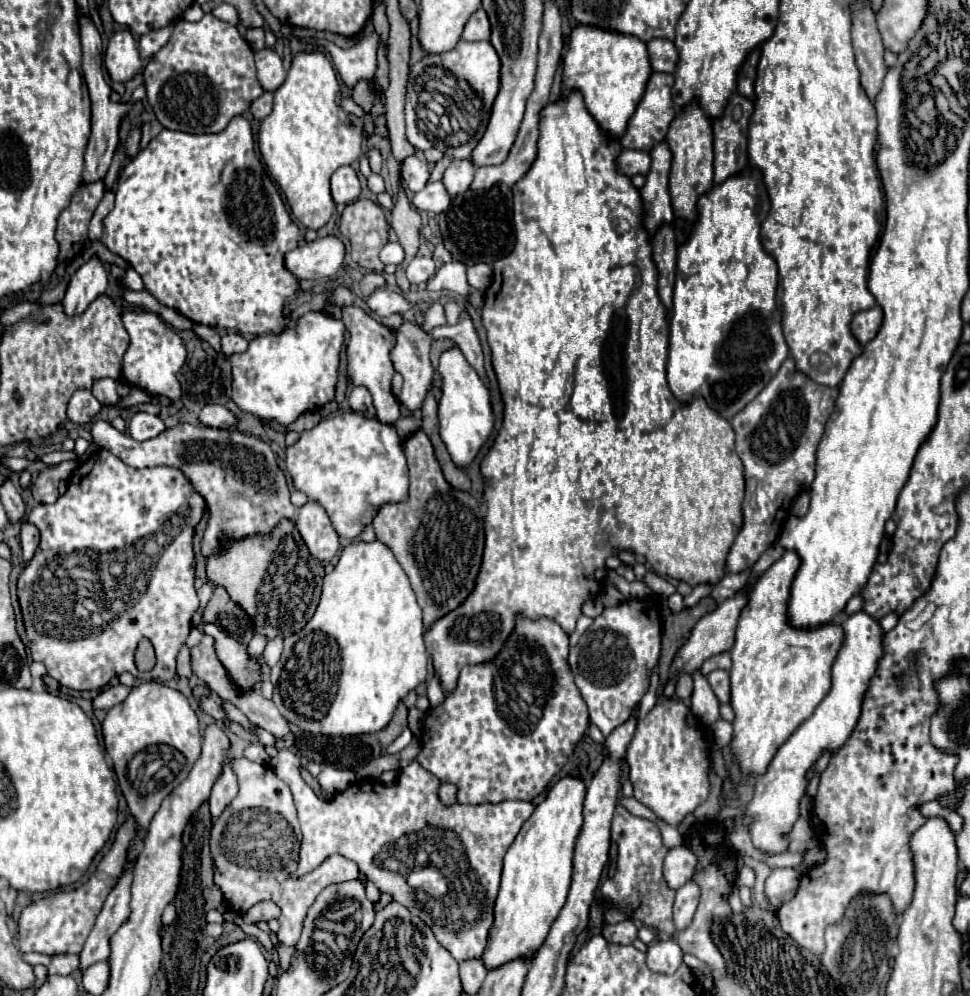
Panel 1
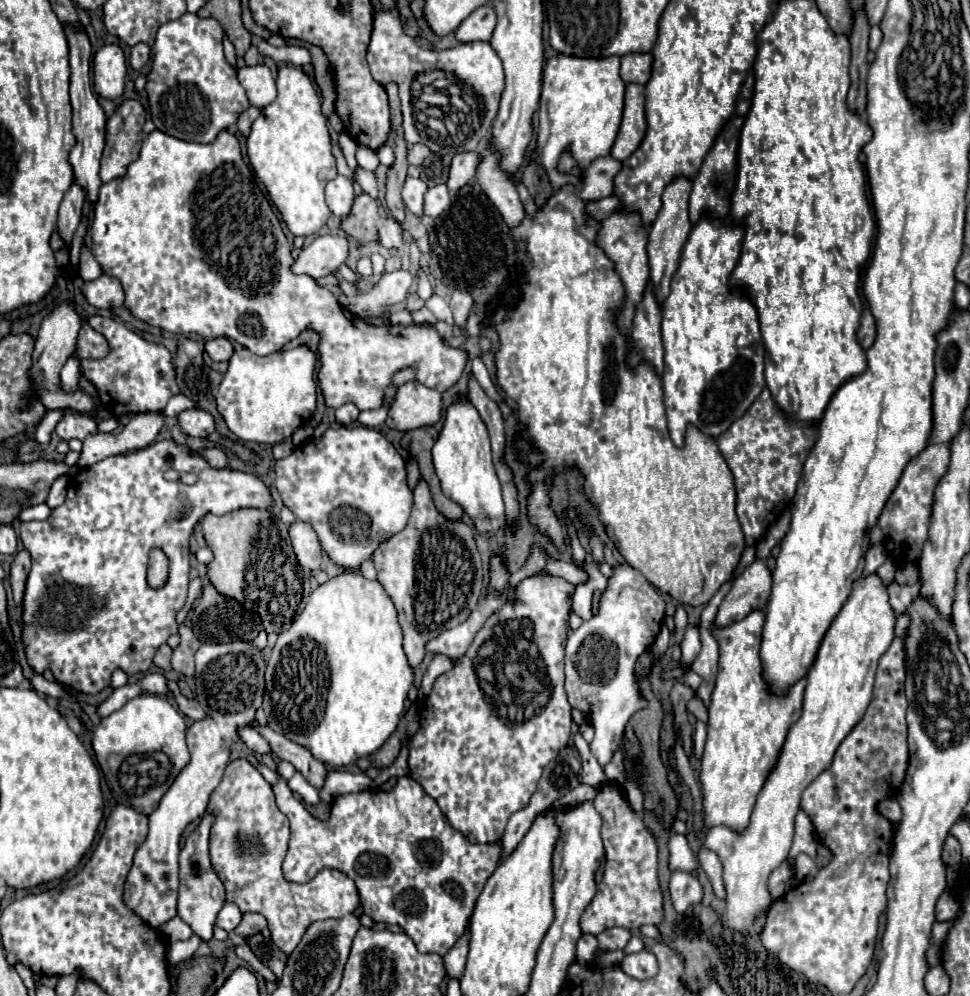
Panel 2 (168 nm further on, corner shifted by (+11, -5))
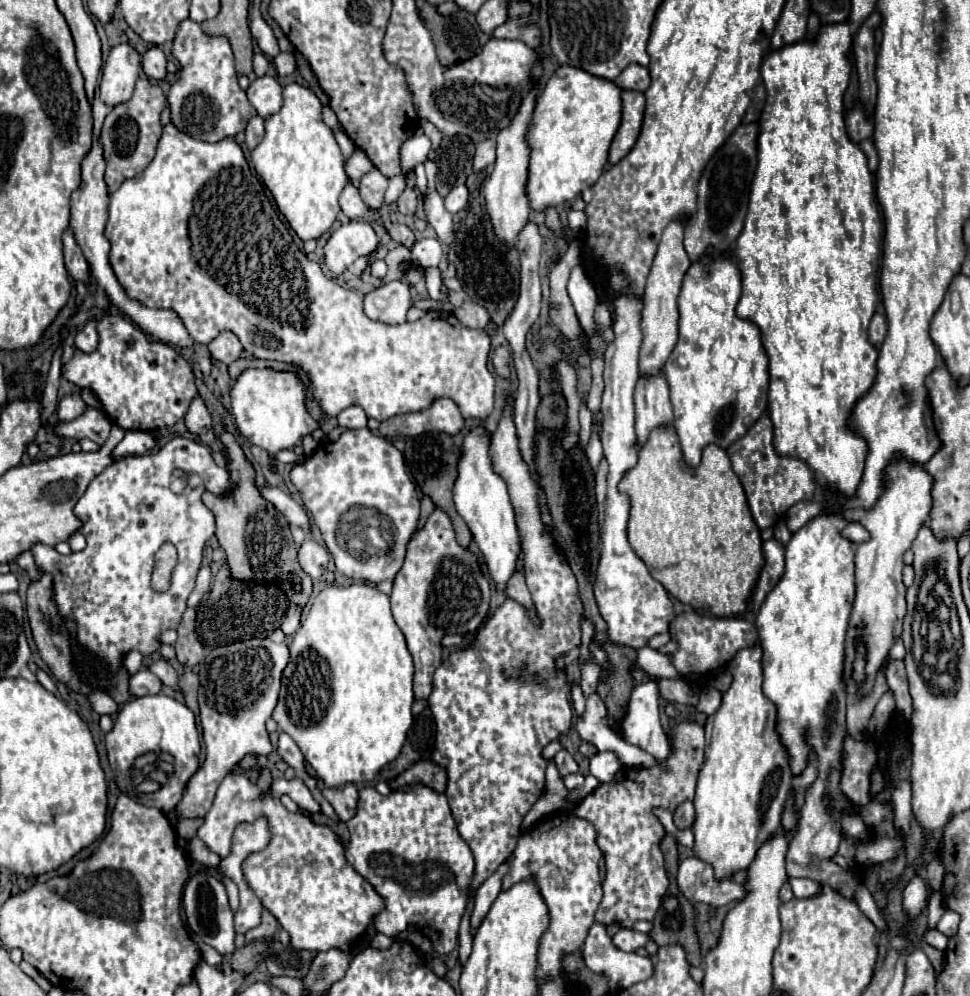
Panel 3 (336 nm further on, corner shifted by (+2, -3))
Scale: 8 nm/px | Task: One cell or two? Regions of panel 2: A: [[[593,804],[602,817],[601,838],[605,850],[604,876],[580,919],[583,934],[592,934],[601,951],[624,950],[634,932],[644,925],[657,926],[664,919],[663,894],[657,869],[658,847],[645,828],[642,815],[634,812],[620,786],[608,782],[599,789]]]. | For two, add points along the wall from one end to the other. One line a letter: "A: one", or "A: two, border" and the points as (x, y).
A: two, border (634, 931), (621, 926), (612, 926), (594, 935)

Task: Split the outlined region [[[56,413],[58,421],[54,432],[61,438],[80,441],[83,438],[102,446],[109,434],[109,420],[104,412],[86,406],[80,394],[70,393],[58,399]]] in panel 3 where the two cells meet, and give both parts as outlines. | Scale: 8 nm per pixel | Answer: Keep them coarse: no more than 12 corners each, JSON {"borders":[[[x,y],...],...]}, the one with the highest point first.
{"borders":[[[80,394],[58,399],[60,421],[73,421],[83,414],[86,404]],[[86,406],[73,421],[58,420],[61,438],[102,446],[109,434],[104,412]]]}

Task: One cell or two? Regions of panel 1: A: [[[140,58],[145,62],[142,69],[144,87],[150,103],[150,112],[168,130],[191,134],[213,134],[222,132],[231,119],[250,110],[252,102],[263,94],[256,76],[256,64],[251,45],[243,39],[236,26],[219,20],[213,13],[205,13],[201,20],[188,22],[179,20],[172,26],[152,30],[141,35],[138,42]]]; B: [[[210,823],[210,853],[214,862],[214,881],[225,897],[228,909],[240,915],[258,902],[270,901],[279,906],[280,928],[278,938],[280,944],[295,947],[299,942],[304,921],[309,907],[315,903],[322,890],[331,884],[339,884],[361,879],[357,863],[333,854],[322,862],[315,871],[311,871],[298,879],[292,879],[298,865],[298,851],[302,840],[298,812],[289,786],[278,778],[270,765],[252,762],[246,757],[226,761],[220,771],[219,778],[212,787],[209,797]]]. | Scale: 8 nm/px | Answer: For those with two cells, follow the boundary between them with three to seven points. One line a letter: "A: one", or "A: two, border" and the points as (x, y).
A: two, border (172, 26), (167, 41), (145, 62)
B: two, border (230, 761), (230, 767), (236, 778), (237, 792), (213, 824)

